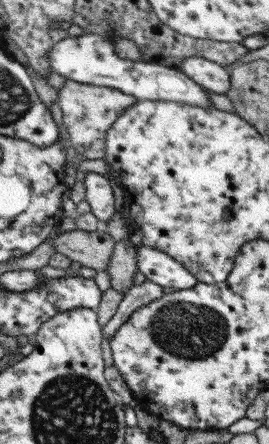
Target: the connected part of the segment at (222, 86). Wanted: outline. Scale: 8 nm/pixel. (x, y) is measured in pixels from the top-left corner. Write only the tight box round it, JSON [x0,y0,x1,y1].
[179,57,231,95]

